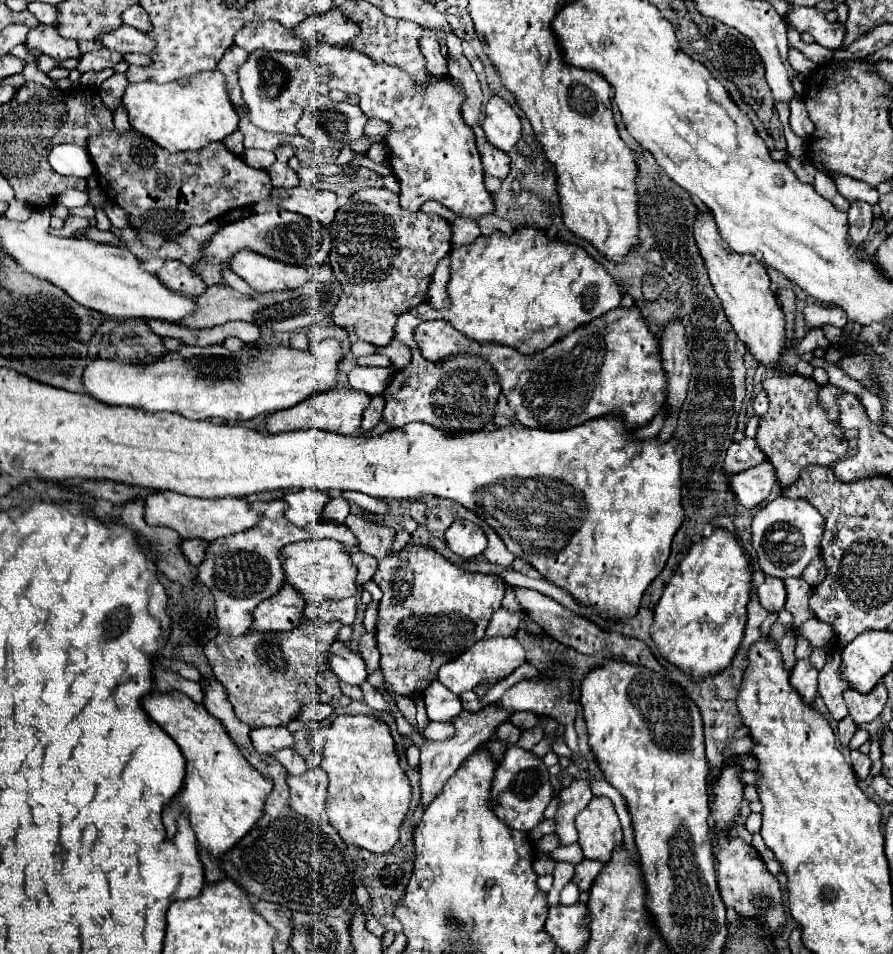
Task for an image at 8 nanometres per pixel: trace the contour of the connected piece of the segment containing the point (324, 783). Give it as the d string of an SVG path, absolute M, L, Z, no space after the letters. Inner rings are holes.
M314 768L304 776L290 776L288 786L292 810L316 822L322 822L326 818L324 800L328 796L328 774L324 774L324 770Z

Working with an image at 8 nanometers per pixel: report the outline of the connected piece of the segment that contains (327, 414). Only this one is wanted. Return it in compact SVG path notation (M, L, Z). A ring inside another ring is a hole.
M336 388L328 392L314 394L306 398L306 402L300 402L292 408L274 412L266 416L266 428L270 434L280 434L280 432L290 432L290 430L304 430L304 428L320 428L320 430L332 430L338 434L356 434L362 422L362 412L370 404L368 394L360 394L352 388Z

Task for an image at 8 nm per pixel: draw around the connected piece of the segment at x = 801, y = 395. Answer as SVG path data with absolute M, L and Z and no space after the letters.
M780 372L774 378L762 382L768 394L770 408L758 424L758 446L766 452L776 470L776 478L782 486L790 486L800 476L804 466L830 466L842 460L848 452L848 440L844 440L844 428L828 418L828 410L818 404L820 386L812 376L800 376L796 372Z

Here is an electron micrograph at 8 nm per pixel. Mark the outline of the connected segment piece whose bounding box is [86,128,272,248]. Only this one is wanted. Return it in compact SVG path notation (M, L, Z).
M130 128L124 134L110 130L108 134L88 136L86 150L94 160L100 188L114 204L118 204L130 214L132 228L138 232L138 236L148 248L158 248L166 240L176 240L178 234L182 234L192 224L206 224L210 220L216 220L218 216L228 214L230 210L252 206L258 200L268 198L272 192L268 172L250 168L240 156L228 152L224 142L212 142L200 152L172 154L158 146L156 142L152 142L150 138L144 138L142 144L142 134L136 134Z

